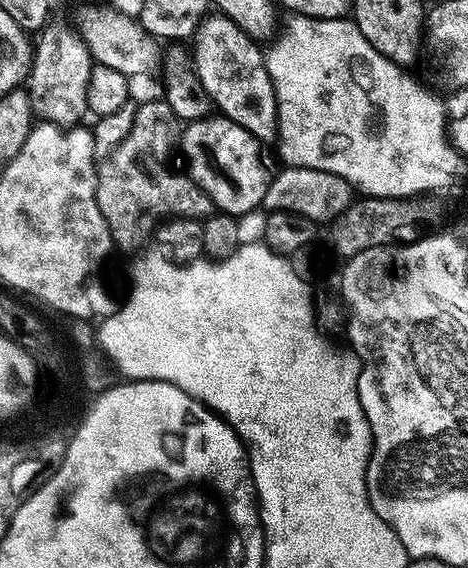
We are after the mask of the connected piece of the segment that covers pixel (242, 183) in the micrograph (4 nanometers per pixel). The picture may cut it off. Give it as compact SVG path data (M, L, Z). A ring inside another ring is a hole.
M208 114L201 120L184 125L179 136L179 152L180 148L182 154L185 155L184 171L189 179L201 187L203 194L207 194L207 198L211 198L214 209L218 213L238 218L262 207L264 195L267 194L271 179L271 172L265 169L265 160L261 157L261 151L263 151L261 141L254 138L247 130L243 130L243 126L231 122L223 115Z

